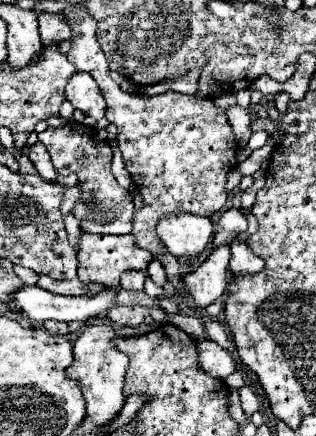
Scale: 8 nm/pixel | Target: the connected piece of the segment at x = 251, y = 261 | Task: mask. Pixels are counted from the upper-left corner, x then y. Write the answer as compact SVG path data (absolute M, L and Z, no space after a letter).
M234 241L230 245L230 249L232 249L232 257L230 257L232 275L252 275L252 273L260 273L264 269L264 261L260 257L256 257L244 245L244 241Z

